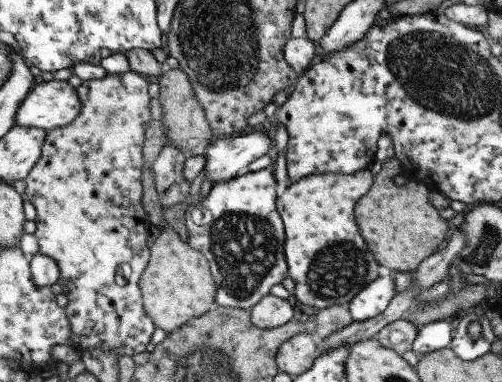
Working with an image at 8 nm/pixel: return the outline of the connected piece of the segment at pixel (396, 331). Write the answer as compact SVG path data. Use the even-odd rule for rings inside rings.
M408 319L394 321L383 327L376 339L386 349L393 349L411 365L418 365L422 354L413 350L413 343L419 327Z

